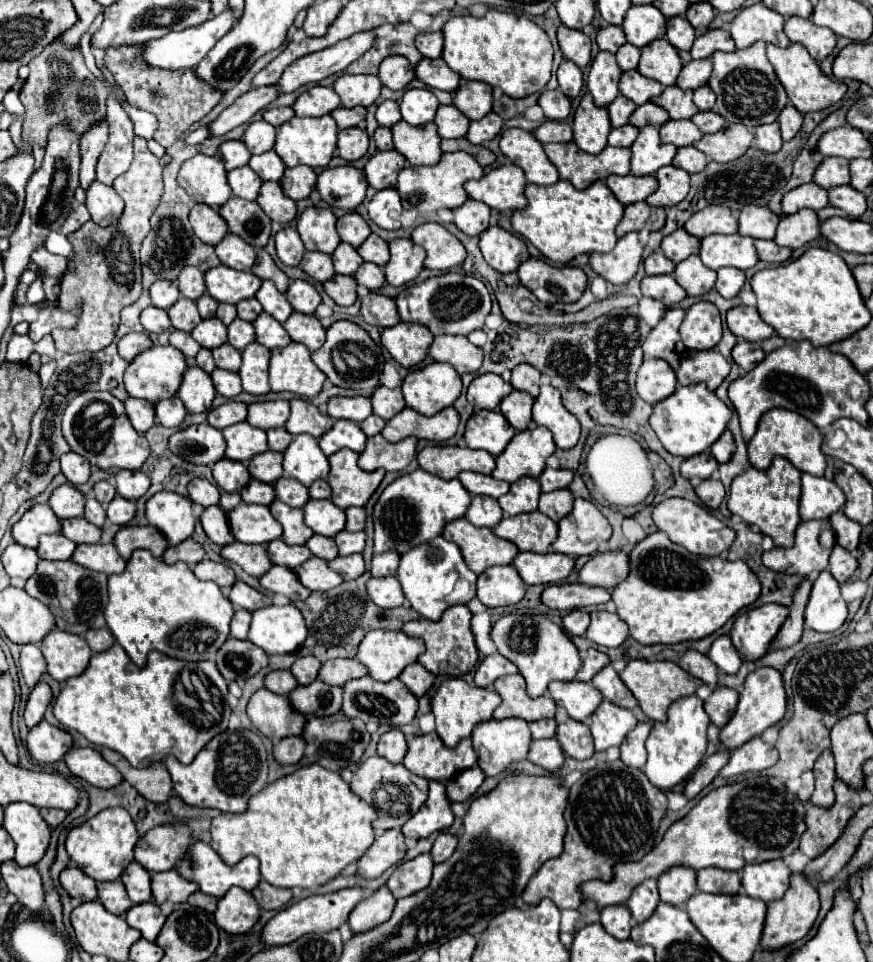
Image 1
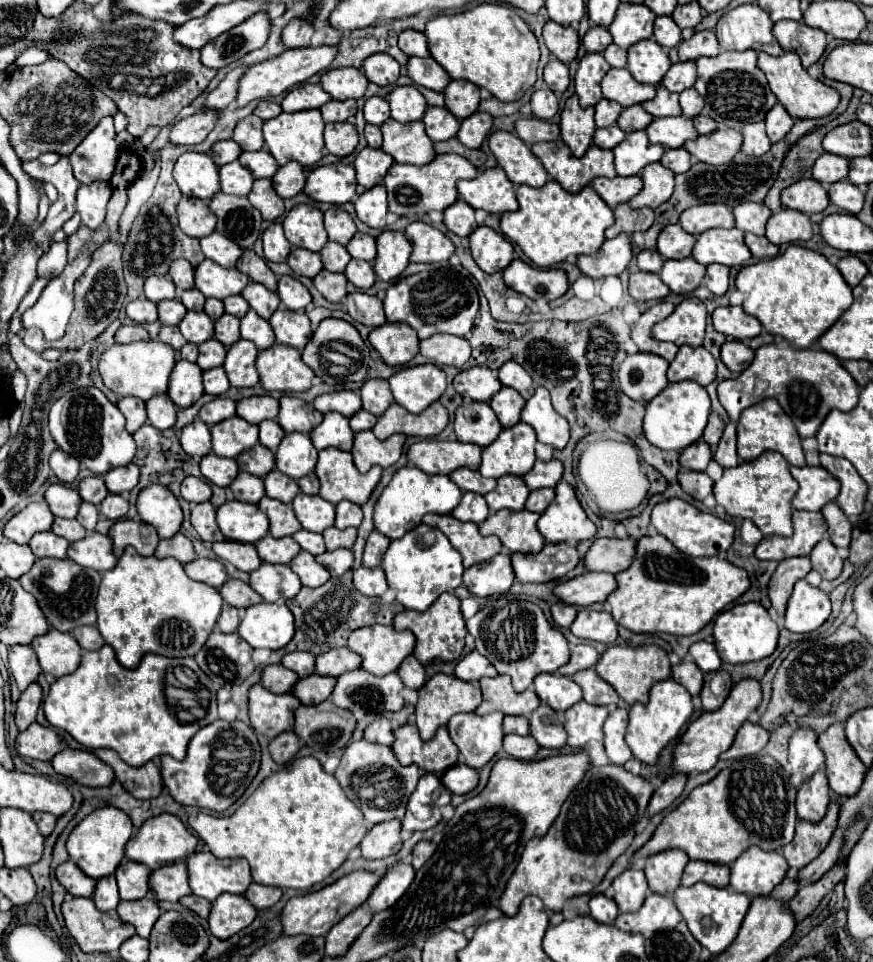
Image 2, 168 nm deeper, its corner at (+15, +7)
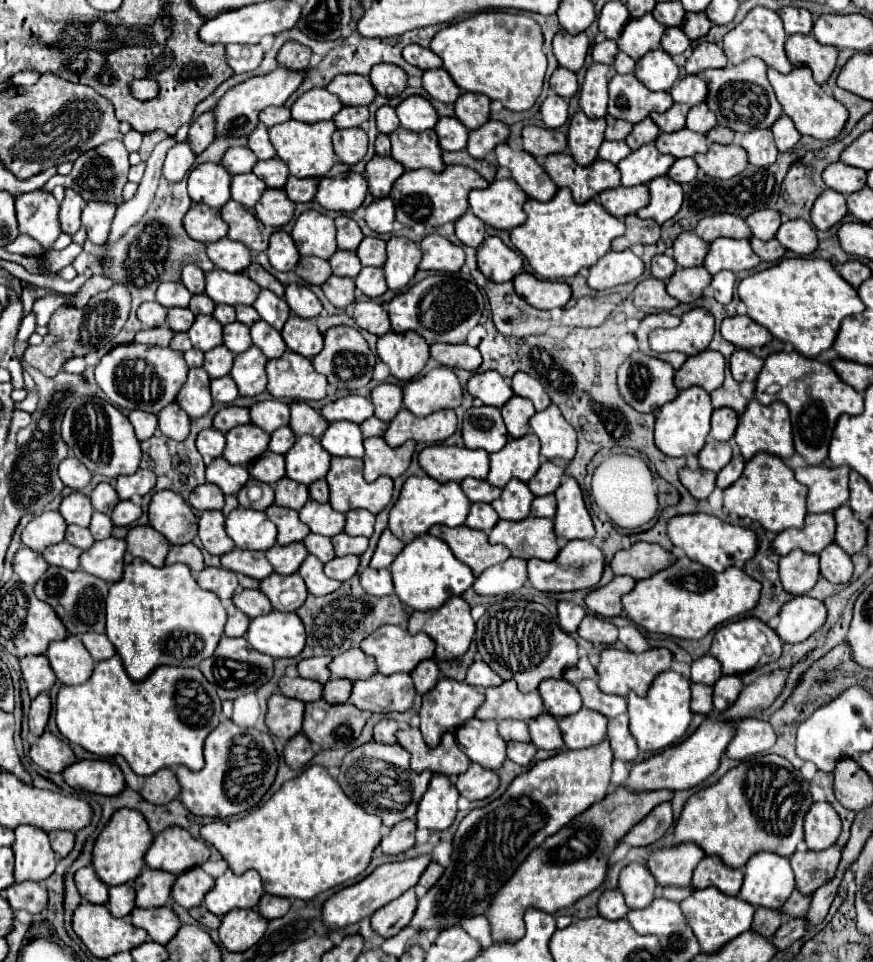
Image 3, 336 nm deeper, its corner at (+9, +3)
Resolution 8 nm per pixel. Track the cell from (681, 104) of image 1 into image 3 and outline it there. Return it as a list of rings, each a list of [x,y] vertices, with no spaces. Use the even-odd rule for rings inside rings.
[[[676,103],[676,105],[672,105],[666,113],[652,113],[650,117],[652,117],[652,121],[660,127],[660,131],[664,131],[664,133],[674,133],[674,131],[678,131],[678,129],[684,127],[684,123],[686,123],[686,113],[688,113],[688,111],[690,111],[688,105]]]

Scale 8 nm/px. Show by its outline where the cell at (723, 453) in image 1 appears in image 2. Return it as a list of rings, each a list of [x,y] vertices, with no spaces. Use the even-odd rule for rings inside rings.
[[[710,413],[710,419],[708,419],[708,425],[706,425],[706,429],[704,429],[702,439],[708,441],[708,445],[710,445],[712,451],[716,449],[720,437],[722,437],[722,431],[724,431],[724,421],[722,421],[716,413]]]

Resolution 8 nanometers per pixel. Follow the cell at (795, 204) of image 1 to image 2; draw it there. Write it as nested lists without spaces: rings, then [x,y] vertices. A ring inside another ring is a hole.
[[[814,179],[796,181],[788,189],[784,189],[780,197],[782,197],[780,201],[784,207],[790,207],[802,213],[810,213],[810,215],[824,211],[830,203],[826,187]]]

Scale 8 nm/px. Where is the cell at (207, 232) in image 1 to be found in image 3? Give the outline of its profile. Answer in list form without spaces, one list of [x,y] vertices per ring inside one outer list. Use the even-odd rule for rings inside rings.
[[[194,203],[184,217],[186,233],[200,243],[212,243],[228,233],[228,225],[220,217],[220,209],[212,209],[204,203]]]

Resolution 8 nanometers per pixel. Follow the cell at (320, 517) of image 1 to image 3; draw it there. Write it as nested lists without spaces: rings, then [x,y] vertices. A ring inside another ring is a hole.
[[[308,499],[308,503],[300,511],[300,519],[310,527],[312,533],[334,537],[344,531],[344,515],[334,511],[330,503],[316,503],[314,499]]]

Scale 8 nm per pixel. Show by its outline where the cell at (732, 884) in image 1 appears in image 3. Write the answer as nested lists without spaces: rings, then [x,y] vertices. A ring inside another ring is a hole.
[[[704,857],[698,867],[694,869],[692,887],[694,889],[706,889],[706,887],[718,887],[724,895],[736,895],[742,887],[742,869],[732,869],[720,861],[720,857]]]

